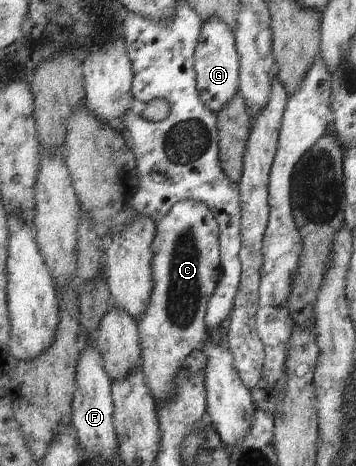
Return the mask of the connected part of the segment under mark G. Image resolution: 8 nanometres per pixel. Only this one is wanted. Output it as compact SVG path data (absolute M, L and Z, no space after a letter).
M209 17L203 25L195 52L196 86L209 109L219 113L240 93L240 53L236 35L219 17Z

